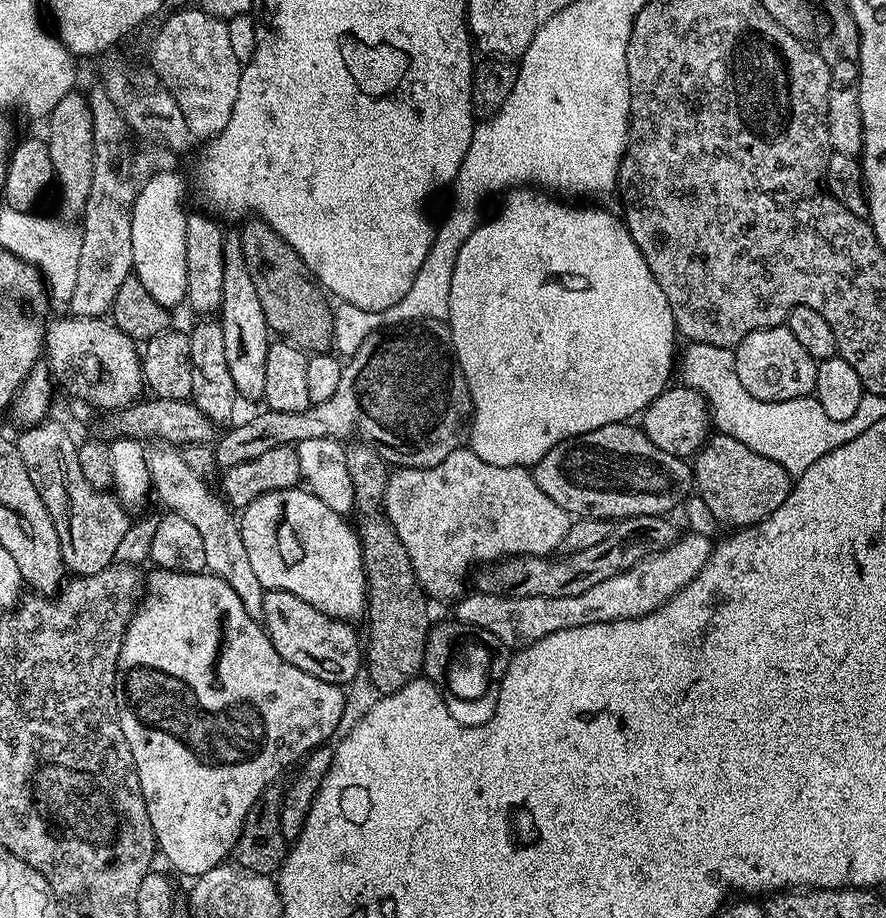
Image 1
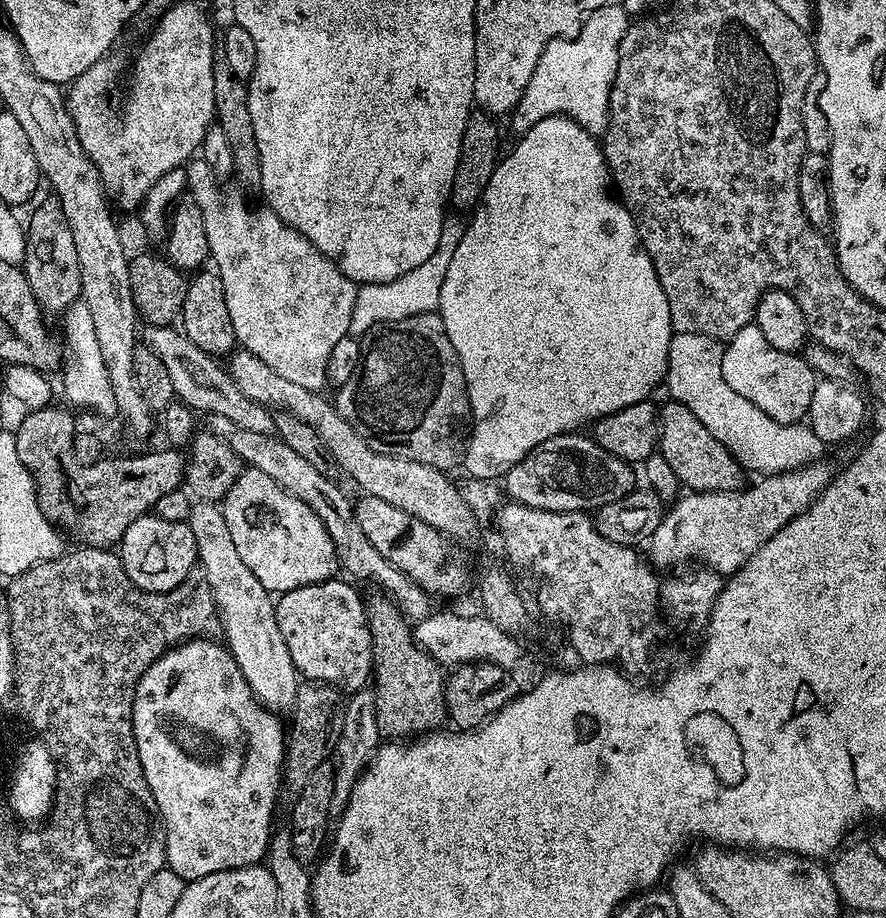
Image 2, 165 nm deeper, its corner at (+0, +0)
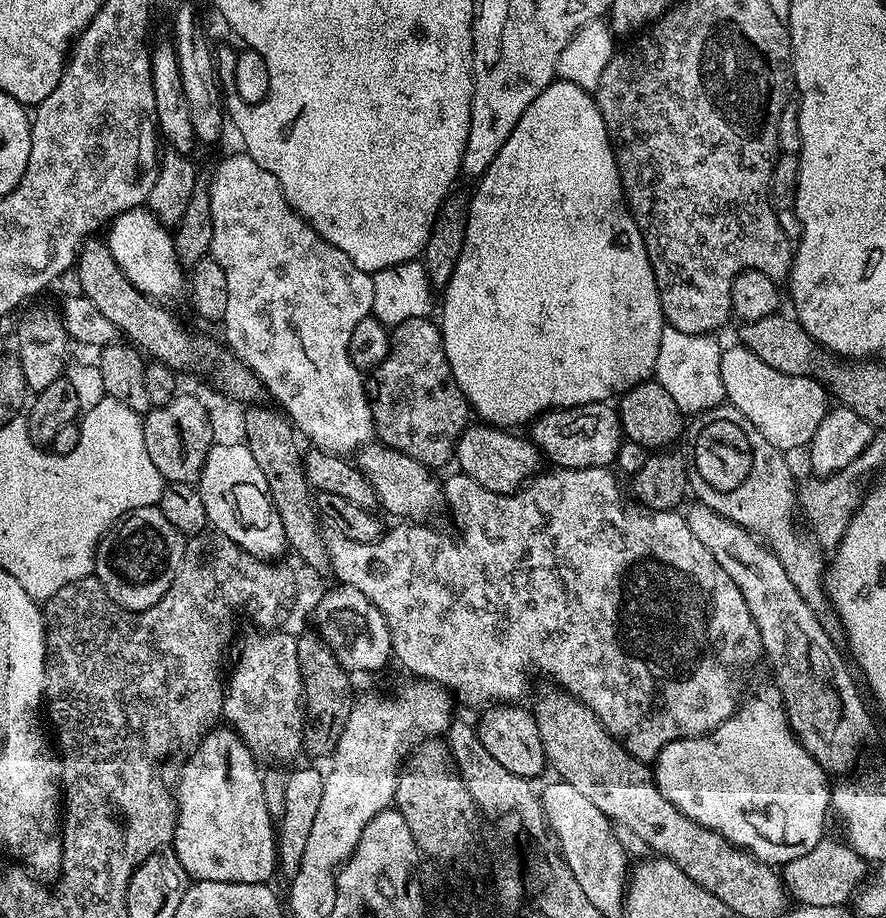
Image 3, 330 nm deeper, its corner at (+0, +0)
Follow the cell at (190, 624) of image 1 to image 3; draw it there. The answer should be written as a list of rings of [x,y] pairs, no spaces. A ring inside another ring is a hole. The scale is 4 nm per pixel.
[[[209,731],[195,745],[196,753],[180,772],[180,781],[174,787],[176,835],[171,847],[193,881],[268,884],[271,876],[278,872],[278,832],[266,806],[262,772],[256,769],[257,757],[247,744],[235,731],[227,731]]]

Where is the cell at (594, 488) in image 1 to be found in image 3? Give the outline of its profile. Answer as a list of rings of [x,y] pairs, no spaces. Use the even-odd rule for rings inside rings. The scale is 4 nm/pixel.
[[[483,422],[473,423],[465,428],[464,433],[458,438],[454,464],[460,467],[457,469],[463,475],[478,482],[478,486],[491,492],[511,496],[513,492],[524,487],[542,468],[540,449],[532,443],[531,439],[524,437],[523,440],[516,435],[520,434],[512,430],[494,428]]]

